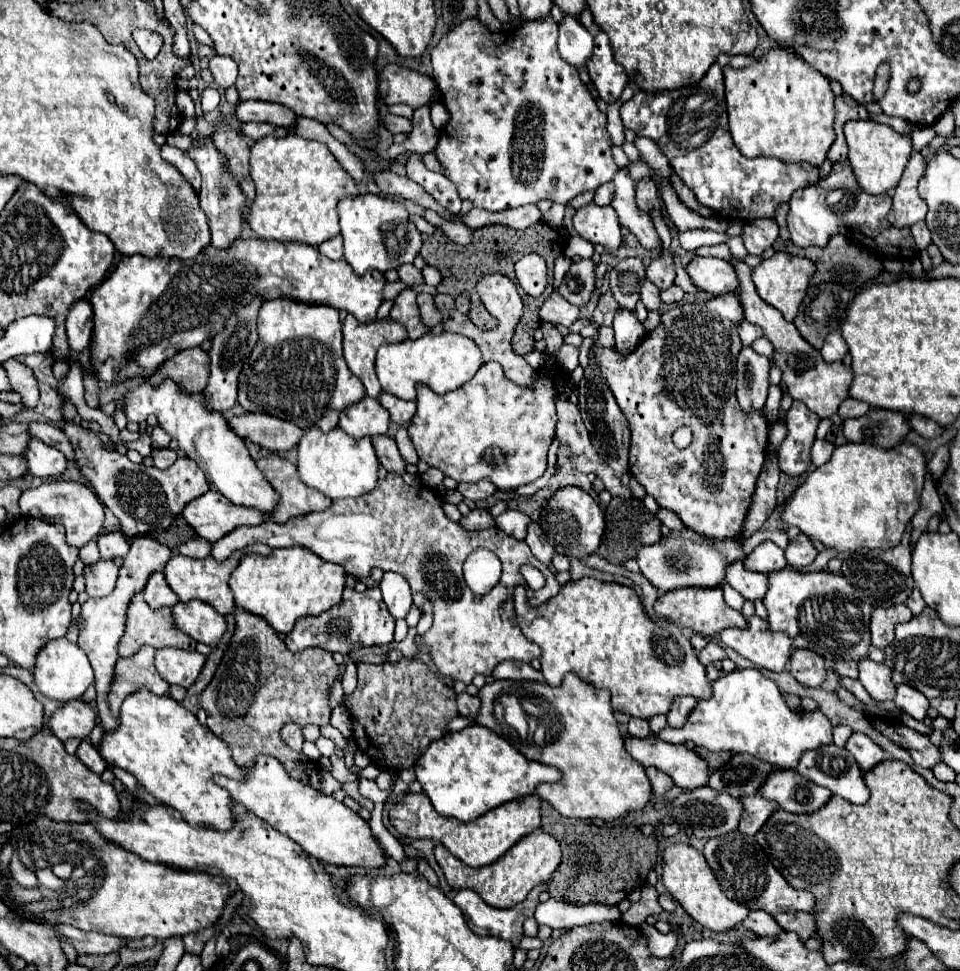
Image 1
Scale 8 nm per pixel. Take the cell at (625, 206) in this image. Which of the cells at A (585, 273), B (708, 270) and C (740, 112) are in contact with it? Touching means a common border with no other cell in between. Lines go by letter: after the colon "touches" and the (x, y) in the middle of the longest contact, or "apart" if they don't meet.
A: apart
B: apart
C: apart

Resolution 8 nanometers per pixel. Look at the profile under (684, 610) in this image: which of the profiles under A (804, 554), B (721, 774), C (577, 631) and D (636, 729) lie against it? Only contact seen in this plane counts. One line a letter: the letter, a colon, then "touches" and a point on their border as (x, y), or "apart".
A: apart
B: apart
C: touches (674, 623)
D: apart

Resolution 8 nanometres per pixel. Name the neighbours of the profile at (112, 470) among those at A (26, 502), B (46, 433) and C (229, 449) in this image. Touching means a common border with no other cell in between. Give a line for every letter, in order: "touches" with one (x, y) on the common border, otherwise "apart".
A: touches (100, 500)
B: touches (70, 444)
C: touches (200, 469)

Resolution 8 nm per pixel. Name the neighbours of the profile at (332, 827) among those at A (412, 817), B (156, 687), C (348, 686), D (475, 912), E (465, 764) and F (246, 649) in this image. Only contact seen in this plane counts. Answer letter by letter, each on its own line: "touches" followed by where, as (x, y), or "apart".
A: apart
B: apart
C: apart
D: apart
E: apart
F: touches (257, 756)

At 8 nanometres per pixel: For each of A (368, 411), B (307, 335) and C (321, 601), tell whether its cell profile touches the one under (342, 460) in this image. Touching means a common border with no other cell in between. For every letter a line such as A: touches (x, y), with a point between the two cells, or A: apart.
A: touches (351, 435)
B: touches (320, 429)
C: apart

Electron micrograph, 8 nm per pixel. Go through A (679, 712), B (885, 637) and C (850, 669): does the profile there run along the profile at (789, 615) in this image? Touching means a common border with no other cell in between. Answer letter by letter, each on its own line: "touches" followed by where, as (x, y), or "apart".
A: apart
B: touches (868, 626)
C: touches (845, 660)

